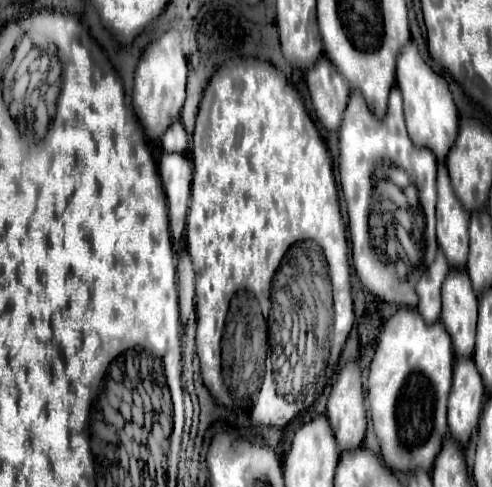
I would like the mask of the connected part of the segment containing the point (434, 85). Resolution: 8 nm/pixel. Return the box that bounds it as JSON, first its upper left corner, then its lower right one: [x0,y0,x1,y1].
[396,41,459,161]

